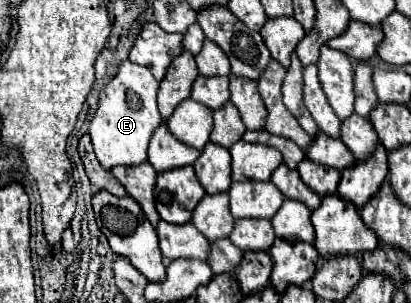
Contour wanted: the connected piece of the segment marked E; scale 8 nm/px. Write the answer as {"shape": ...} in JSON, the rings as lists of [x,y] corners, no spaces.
{"shape":[[[130,60],[120,64],[114,80],[102,90],[100,106],[90,122],[92,146],[104,170],[112,170],[114,166],[140,166],[148,160],[148,144],[156,128],[162,124],[156,96],[158,82],[148,72],[148,68],[132,64]]]}

